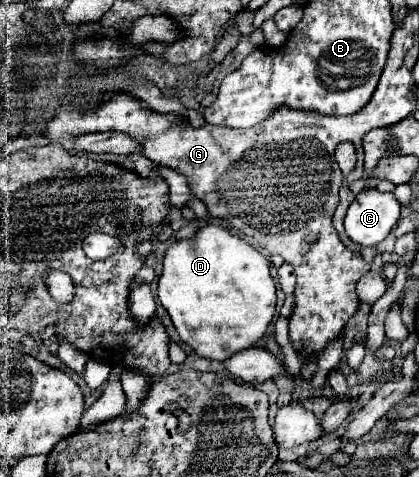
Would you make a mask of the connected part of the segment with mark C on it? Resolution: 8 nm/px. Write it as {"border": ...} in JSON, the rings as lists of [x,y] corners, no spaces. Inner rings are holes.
{"border":[[[364,190],[356,196],[344,218],[346,234],[362,246],[380,244],[400,220],[400,204],[392,192]]]}

